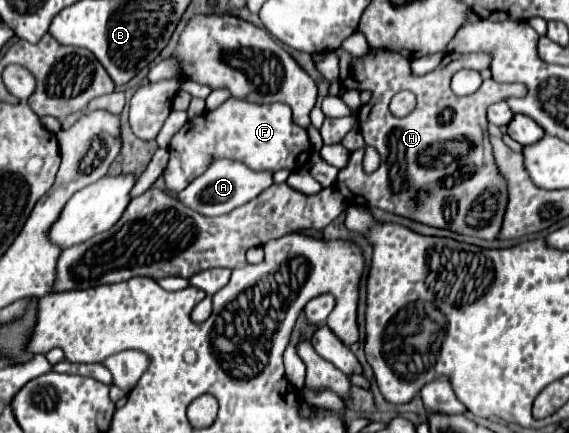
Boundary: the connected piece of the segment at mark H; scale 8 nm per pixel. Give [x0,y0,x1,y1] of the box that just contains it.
[336,48,526,240]

